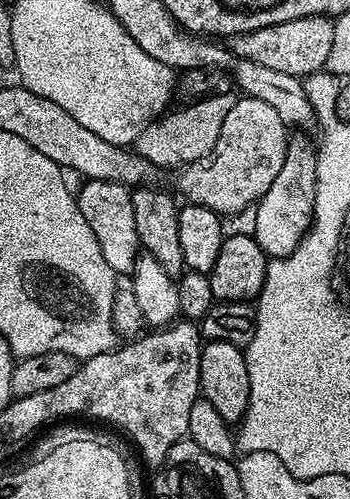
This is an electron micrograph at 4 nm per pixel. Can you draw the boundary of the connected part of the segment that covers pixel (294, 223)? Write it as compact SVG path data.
M296 136L288 139L288 155L282 172L274 178L274 184L266 188L254 209L256 211L256 242L264 249L269 259L285 258L300 246L300 241L308 233L314 217L316 199L316 156L317 151L304 138Z

